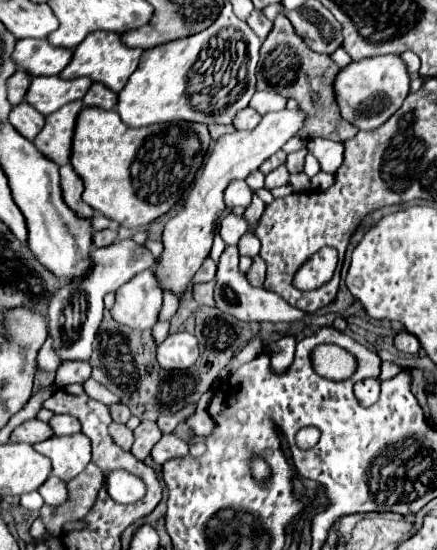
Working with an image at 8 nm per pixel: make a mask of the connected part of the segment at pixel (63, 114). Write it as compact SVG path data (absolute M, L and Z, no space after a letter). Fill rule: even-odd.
M82 101L70 103L46 117L46 125L34 139L34 145L56 165L66 165L72 151L72 135L76 127L76 117L84 107Z

